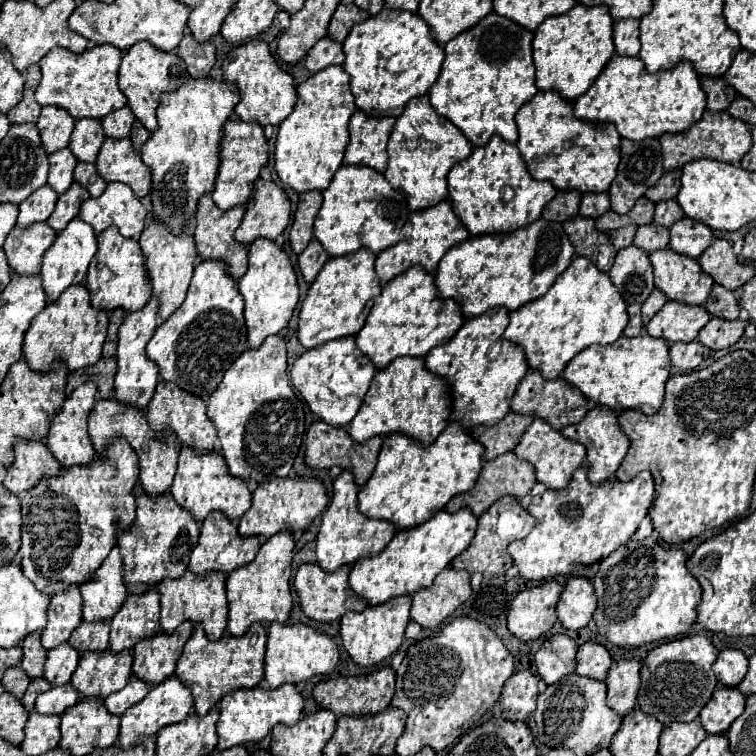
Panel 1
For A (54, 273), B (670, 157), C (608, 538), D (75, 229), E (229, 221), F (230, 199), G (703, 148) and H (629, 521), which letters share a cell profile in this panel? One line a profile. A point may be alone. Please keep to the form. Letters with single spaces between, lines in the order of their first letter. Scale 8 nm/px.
A D
B G
C H
E
F

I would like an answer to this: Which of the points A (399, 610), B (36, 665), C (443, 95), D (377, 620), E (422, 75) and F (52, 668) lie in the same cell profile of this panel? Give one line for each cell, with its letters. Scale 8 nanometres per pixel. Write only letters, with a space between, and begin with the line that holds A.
A D
B
C
E
F

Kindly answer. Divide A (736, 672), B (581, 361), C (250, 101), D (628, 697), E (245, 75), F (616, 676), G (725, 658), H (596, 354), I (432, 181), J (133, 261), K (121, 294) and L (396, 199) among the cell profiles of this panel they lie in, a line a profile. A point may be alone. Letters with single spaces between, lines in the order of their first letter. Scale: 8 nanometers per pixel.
A G
B H
C E
D F
I
J K
L

